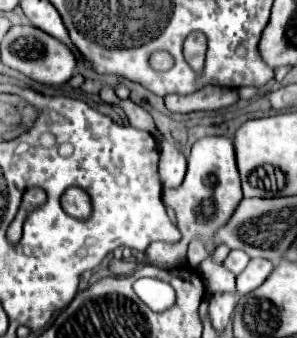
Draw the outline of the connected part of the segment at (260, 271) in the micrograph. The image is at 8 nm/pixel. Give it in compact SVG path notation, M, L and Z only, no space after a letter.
M252 258L248 262L248 266L244 268L244 272L240 272L236 276L236 292L240 296L244 296L244 294L256 290L270 276L272 270L274 270L272 262L268 262L264 258Z

